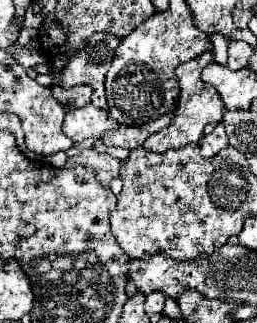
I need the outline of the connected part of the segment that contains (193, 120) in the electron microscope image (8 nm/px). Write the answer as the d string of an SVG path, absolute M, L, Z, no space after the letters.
M202 52L198 58L190 60L190 62L184 62L176 68L176 78L178 78L178 84L180 84L180 98L178 98L178 108L176 108L176 116L172 120L172 124L156 134L152 134L148 140L146 140L146 150L152 150L152 152L166 152L168 148L182 148L190 142L198 142L206 124L218 124L222 122L222 116L224 116L224 104L222 104L222 98L218 96L216 88L210 88L210 84L204 84L204 80L200 78L202 70L208 66L208 64L214 64L214 54L212 52Z

